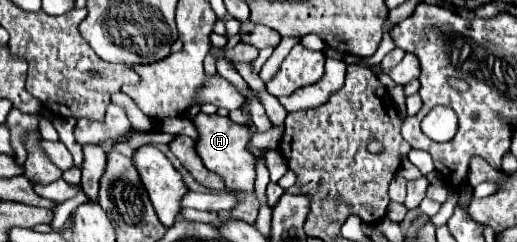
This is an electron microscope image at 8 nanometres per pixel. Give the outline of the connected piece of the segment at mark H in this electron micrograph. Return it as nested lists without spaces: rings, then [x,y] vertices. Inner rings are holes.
[[[199,112],[193,118],[193,124],[195,124],[197,132],[199,132],[199,136],[195,140],[195,150],[197,150],[199,158],[203,160],[203,164],[211,172],[215,172],[217,176],[223,178],[227,190],[253,194],[253,186],[255,186],[255,158],[247,152],[247,142],[249,142],[249,136],[251,136],[247,126],[235,124],[227,116],[219,116],[219,114],[207,116],[203,112]]]

